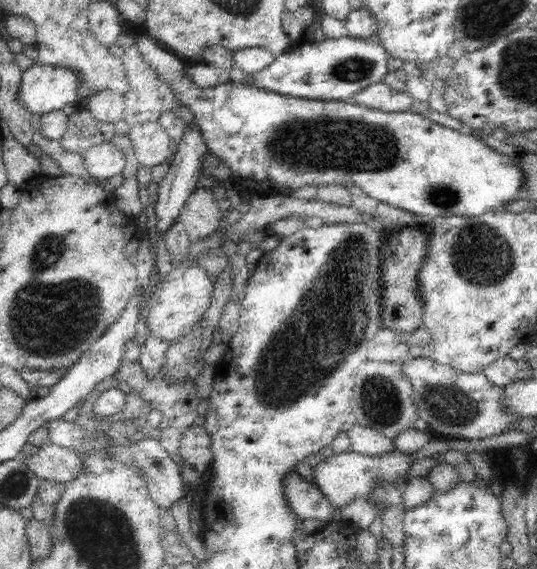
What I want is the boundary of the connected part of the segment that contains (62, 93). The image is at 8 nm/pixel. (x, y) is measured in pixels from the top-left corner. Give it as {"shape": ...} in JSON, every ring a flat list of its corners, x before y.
{"shape":[[34,63,22,72,18,102,39,116,53,110,62,110,65,104,76,102,80,91,79,77,78,72,68,68]]}

